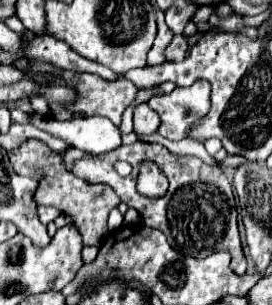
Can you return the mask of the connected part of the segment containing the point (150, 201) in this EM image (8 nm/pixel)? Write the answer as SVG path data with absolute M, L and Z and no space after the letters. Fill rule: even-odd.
M134 142L130 146L120 146L106 154L88 154L78 148L70 148L62 154L66 168L74 172L80 178L90 180L92 184L108 184L114 188L114 192L120 196L120 200L132 208L136 208L142 214L142 222L150 228L158 228L168 236L168 242L174 250L192 256L192 258L206 258L216 250L226 250L232 254L230 268L236 274L246 274L246 258L242 254L240 234L238 234L238 212L236 212L236 200L232 194L232 184L224 176L224 172L218 166L208 166L200 158L194 156L176 156L168 152L168 148L160 144L144 144ZM118 160L126 160L132 164L132 174L122 178L114 170L114 164ZM142 162L156 162L162 174L168 178L170 186L166 196L162 198L150 198L136 190L136 178Z

